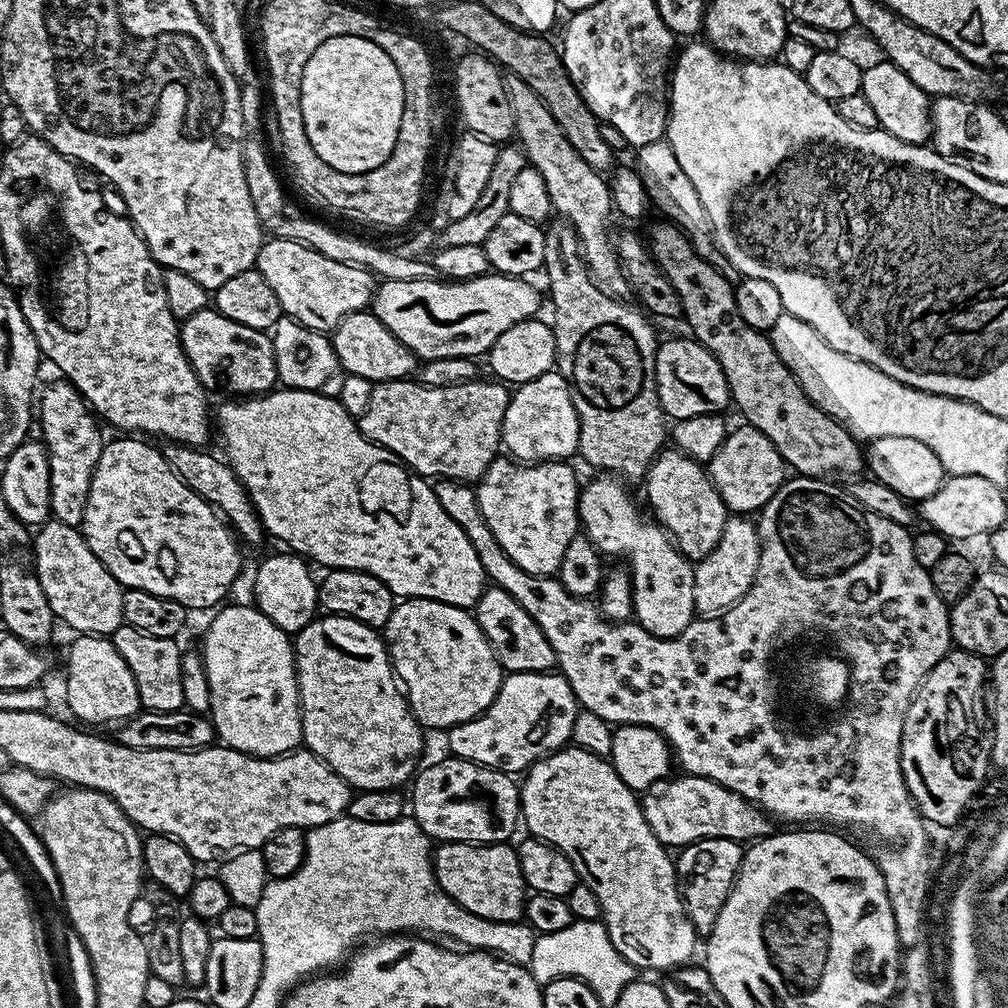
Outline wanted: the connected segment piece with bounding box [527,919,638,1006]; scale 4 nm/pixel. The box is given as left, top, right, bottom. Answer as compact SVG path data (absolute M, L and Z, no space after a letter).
M573 919L566 930L558 930L554 934L539 933L534 942L534 958L530 958L527 967L542 986L551 980L561 980L563 976L573 976L590 986L598 1002L605 1006L616 1005L624 987L638 976L632 963L618 954L614 942L610 942L607 926L600 920Z

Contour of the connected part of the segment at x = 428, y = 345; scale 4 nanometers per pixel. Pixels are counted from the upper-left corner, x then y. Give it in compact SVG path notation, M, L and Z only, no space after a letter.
M499 274L463 282L445 282L440 278L385 280L375 289L370 310L421 361L459 356L480 358L494 346L498 334L506 334L510 326L539 313L536 311L540 308L540 296L528 283L524 278Z

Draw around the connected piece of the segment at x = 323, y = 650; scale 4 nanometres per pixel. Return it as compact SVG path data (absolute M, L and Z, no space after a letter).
M324 614L311 620L301 632L295 633L294 655L296 683L300 686L303 747L318 759L325 760L346 781L349 789L384 792L387 788L399 789L407 785L417 771L416 759L424 748L425 733L420 721L408 707L381 633L348 616Z

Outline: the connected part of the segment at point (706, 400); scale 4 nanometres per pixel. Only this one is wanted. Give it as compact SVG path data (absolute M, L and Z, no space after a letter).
M695 338L687 339L661 339L656 350L656 389L658 390L658 398L660 399L660 405L664 407L665 413L673 421L694 418L702 414L720 414L725 411L723 408L729 407L730 404L726 374L718 362L718 358L714 358L712 351L706 345L700 343L699 340Z

